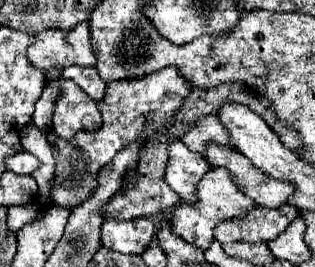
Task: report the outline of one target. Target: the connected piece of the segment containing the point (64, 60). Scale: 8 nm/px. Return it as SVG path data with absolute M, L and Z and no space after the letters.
M88 22L70 32L42 30L38 40L28 48L28 60L44 72L52 66L60 70L72 64L92 66L96 58L92 58L92 48L88 46Z

